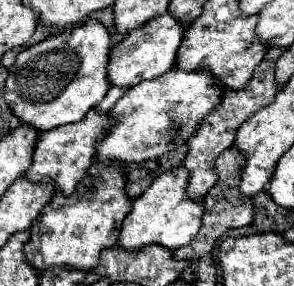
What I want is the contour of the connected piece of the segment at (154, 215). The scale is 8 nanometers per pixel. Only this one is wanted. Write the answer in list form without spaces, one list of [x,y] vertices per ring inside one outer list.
[[[178,165],[172,171],[162,173],[154,183],[134,199],[130,215],[124,219],[118,245],[124,249],[140,249],[144,245],[158,243],[170,251],[188,245],[200,231],[204,215],[204,197],[190,199],[186,193],[190,171],[184,165]]]

